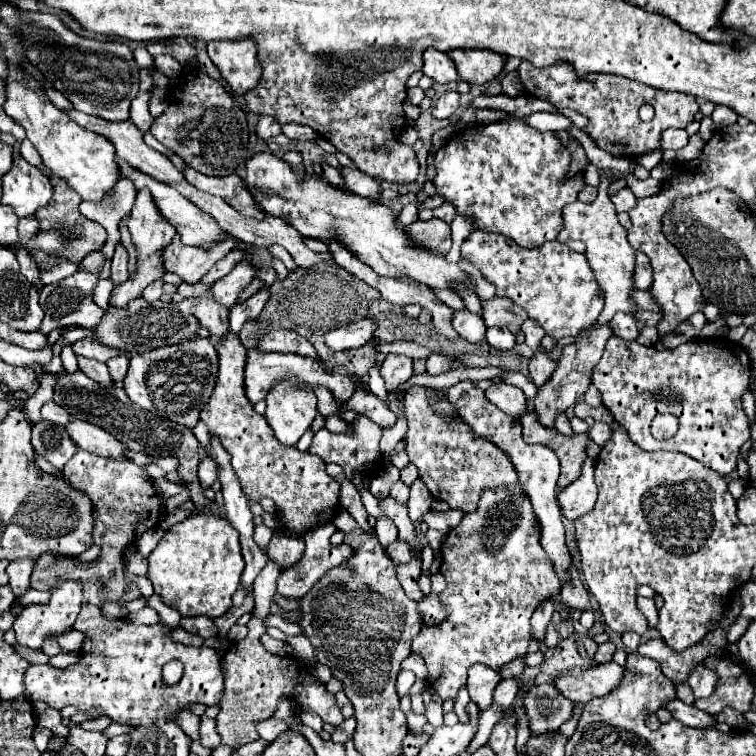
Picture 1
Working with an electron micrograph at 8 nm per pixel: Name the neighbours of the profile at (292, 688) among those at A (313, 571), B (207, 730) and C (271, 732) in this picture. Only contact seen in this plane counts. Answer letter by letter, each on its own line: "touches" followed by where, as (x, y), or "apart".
A: touches (275, 581)
B: touches (218, 731)
C: touches (258, 723)

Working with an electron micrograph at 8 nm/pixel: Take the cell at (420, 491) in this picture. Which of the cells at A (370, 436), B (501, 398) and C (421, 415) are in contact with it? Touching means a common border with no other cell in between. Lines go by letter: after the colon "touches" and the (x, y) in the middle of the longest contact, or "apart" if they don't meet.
A: apart
B: apart
C: touches (426, 487)

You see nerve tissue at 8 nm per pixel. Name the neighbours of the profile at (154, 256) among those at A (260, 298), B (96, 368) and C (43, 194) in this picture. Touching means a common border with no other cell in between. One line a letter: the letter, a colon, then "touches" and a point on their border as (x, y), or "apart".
A: apart
B: apart
C: apart

